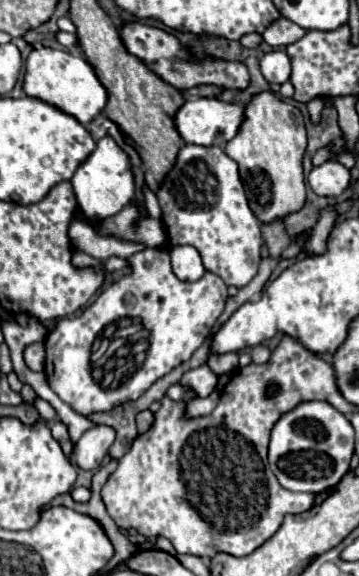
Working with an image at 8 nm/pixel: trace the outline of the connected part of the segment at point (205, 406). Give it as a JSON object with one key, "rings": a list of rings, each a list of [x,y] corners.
{"rings":[[[216,389],[212,395],[208,395],[208,397],[196,397],[196,399],[190,399],[188,403],[186,403],[186,409],[184,409],[184,417],[186,419],[196,419],[196,417],[204,417],[204,415],[210,415],[212,413],[212,409],[216,407],[216,403],[218,403],[218,399],[220,399],[220,391]]]}

